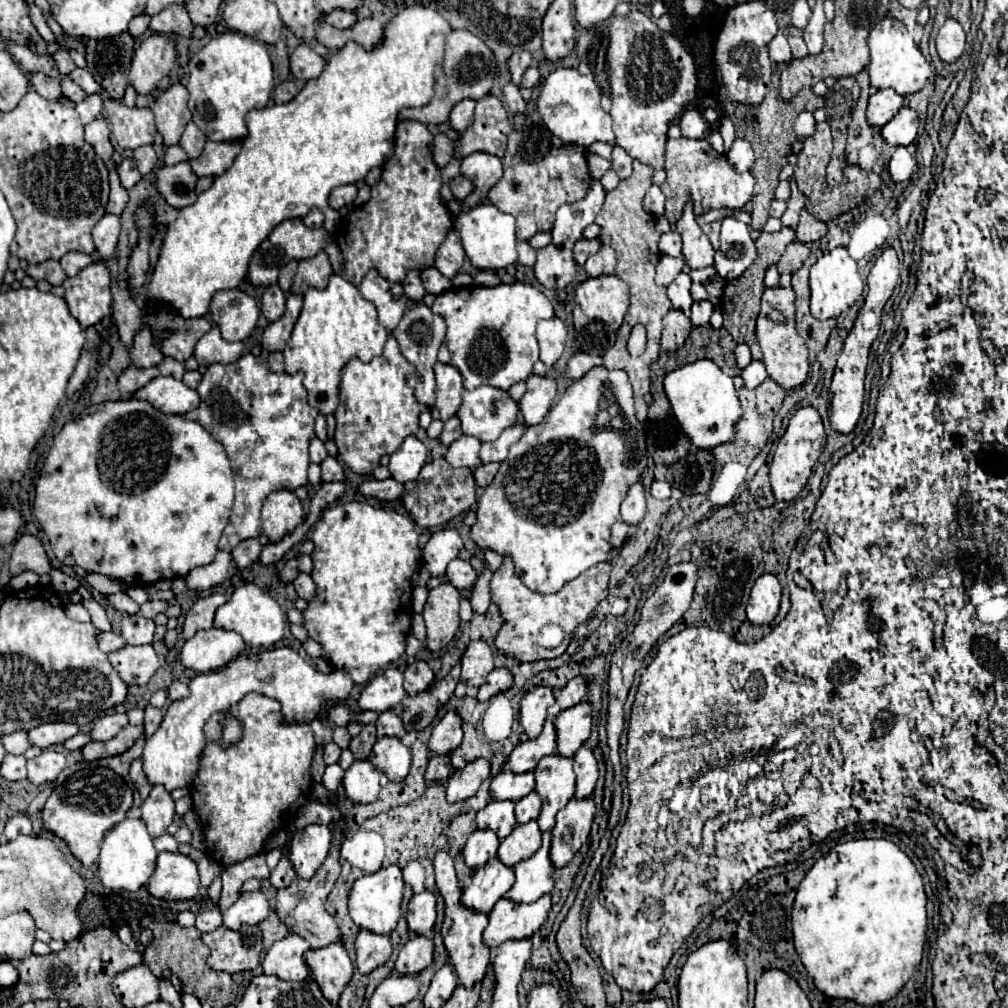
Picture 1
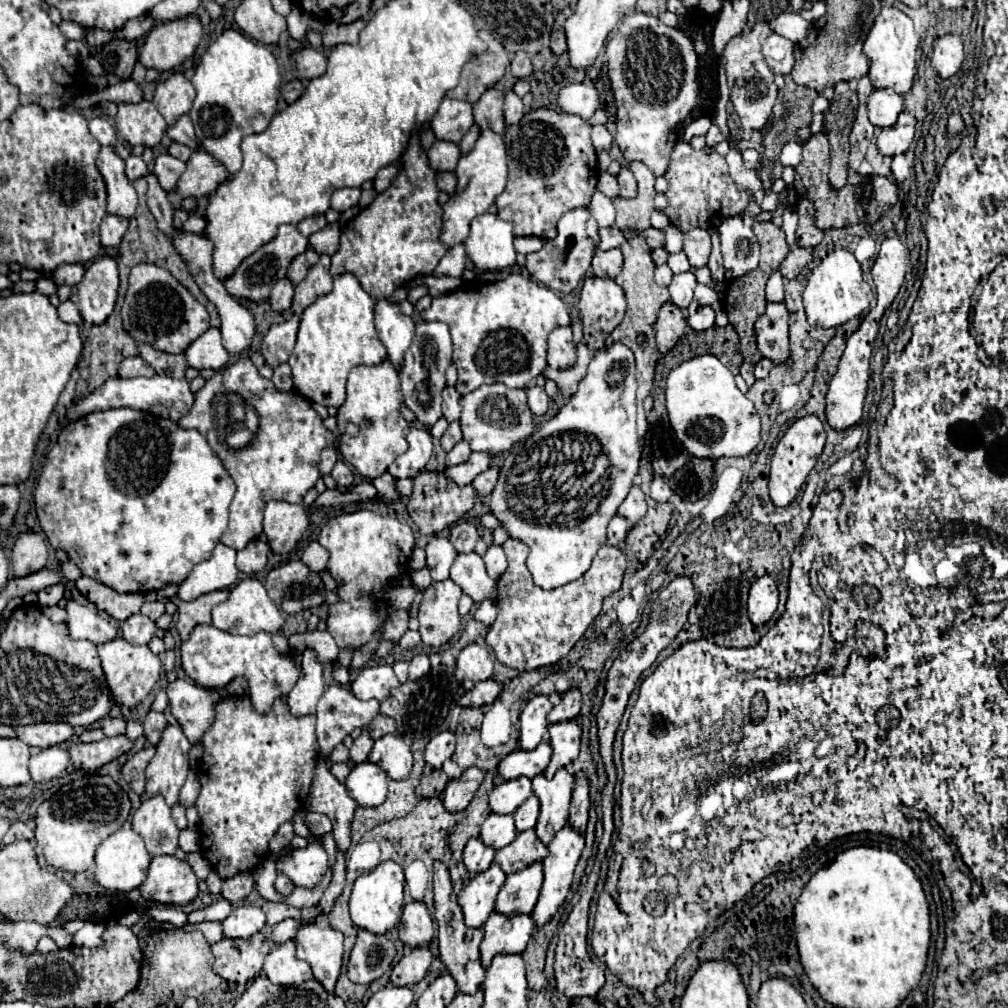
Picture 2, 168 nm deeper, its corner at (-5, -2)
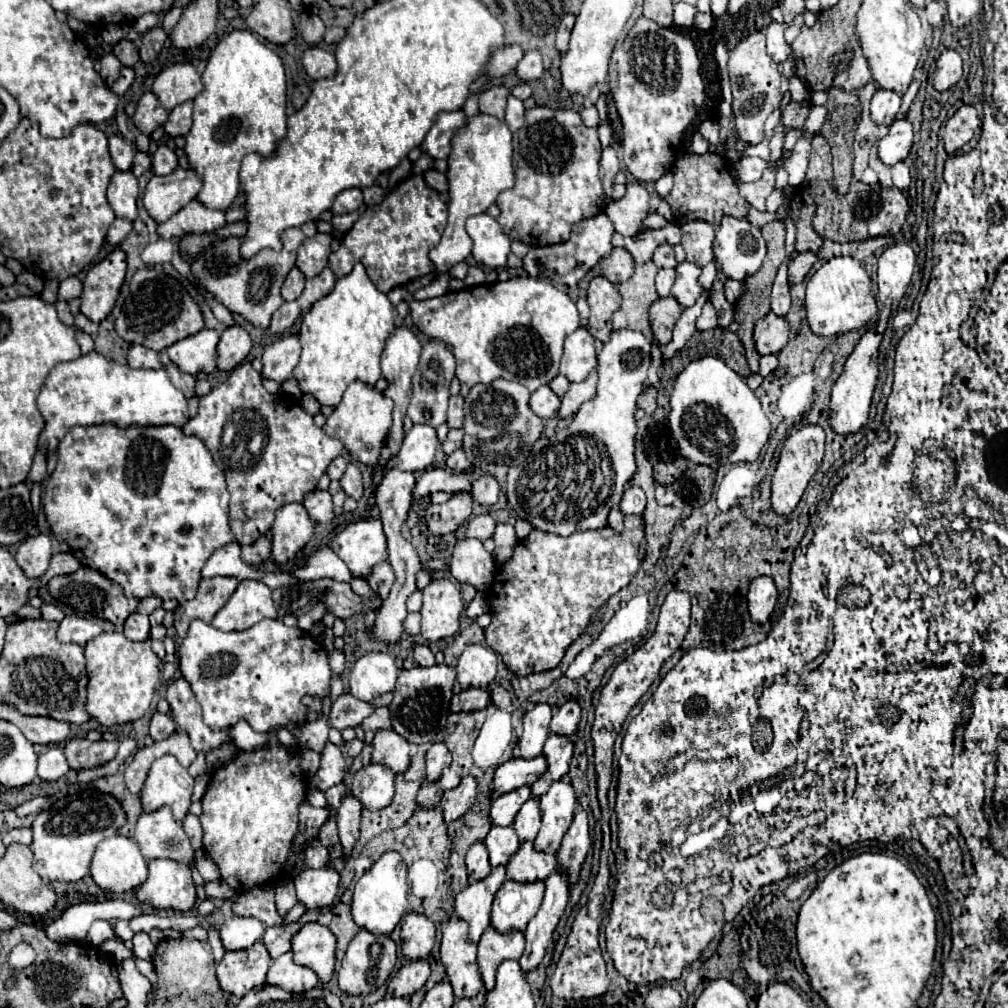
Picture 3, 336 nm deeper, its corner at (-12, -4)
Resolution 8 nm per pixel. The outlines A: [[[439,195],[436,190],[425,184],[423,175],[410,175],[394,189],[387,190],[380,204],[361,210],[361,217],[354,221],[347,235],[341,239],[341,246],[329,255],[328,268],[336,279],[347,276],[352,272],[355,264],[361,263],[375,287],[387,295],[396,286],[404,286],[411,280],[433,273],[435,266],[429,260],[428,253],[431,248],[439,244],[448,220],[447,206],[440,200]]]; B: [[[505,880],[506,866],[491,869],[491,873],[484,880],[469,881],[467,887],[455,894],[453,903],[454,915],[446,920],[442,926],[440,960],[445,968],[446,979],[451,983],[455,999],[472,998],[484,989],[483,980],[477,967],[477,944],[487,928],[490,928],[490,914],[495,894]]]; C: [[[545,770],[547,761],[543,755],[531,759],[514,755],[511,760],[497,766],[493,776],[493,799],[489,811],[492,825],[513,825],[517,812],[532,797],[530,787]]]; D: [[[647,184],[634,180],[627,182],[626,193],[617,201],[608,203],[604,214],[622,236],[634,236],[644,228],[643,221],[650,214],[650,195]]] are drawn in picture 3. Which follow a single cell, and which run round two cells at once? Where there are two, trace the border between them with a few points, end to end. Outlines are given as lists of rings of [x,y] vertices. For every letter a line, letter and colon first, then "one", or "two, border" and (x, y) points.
A: one
B: two, border (453, 915), (462, 919), (467, 924), (467, 938), (476, 944)
C: two, border (529, 787), (522, 785), (511, 791), (493, 796)
D: one

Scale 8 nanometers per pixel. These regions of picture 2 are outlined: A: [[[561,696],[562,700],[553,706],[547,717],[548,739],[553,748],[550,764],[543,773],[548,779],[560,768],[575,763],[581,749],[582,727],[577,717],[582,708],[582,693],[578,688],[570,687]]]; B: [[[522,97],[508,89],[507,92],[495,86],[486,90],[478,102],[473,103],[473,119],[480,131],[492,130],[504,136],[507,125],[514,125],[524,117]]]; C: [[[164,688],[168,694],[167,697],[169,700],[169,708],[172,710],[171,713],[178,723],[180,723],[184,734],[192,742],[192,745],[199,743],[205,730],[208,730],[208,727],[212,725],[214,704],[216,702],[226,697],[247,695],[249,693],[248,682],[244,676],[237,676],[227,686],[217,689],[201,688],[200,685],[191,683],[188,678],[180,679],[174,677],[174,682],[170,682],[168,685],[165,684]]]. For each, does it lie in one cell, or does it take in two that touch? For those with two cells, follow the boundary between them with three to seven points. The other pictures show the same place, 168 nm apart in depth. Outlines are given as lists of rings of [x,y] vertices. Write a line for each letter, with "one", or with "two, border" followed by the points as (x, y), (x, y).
A: two, border (576, 719), (572, 717), (549, 723)
B: two, border (506, 92), (503, 100), (503, 116), (506, 125)
C: one

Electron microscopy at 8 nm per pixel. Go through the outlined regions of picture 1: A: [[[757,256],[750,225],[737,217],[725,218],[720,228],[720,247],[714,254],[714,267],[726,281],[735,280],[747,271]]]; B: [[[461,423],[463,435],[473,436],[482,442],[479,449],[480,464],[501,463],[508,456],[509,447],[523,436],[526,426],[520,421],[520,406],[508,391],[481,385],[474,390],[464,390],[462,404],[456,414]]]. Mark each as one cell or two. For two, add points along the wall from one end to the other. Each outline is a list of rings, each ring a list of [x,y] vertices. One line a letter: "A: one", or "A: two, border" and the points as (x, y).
A: one
B: two, border (519, 421), (507, 427), (495, 439), (482, 443)

